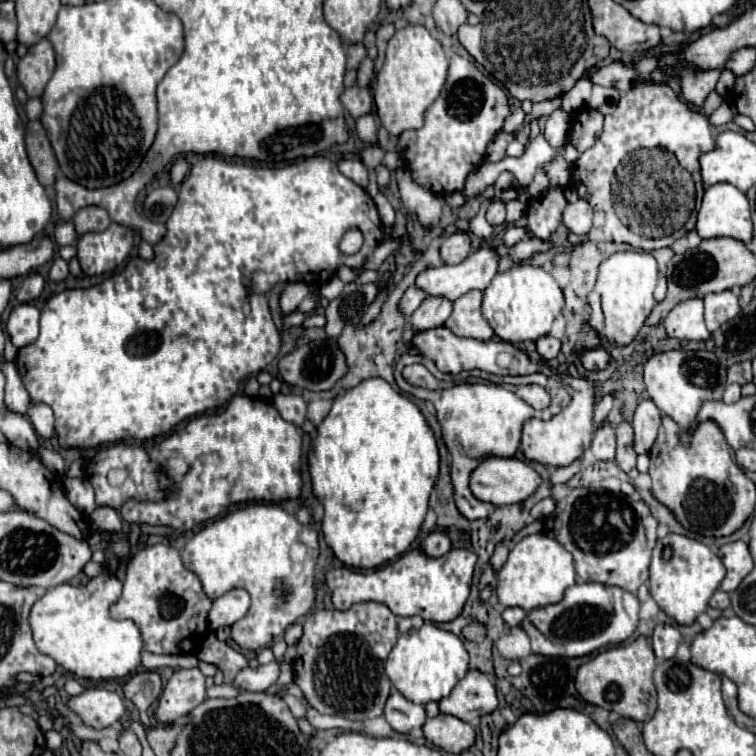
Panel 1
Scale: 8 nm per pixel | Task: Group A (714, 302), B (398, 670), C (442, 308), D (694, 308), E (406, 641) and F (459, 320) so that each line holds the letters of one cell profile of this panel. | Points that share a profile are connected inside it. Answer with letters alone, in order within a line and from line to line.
A
B E
C
D
F

